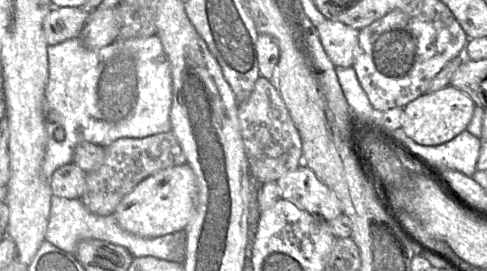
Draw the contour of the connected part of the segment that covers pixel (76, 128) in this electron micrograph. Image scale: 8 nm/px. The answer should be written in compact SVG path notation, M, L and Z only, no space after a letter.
M154 34L145 38L131 38L131 39L116 39L114 42L106 45L103 48L94 50L87 47L80 37L71 38L55 45L48 45L48 81L45 88L45 100L50 106L50 110L54 110L59 115L59 125L57 126L51 122L46 123L46 130L48 133L46 153L42 164L42 171L44 179L50 182L54 171L63 165L73 163L75 148L83 141L88 141L101 146L108 146L120 138L145 138L147 136L166 133L171 131L170 110L172 105L172 77L171 66L167 54L159 37Z

